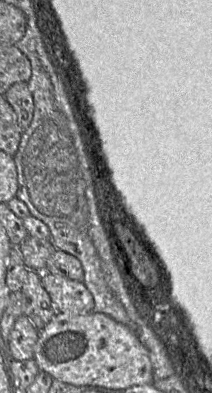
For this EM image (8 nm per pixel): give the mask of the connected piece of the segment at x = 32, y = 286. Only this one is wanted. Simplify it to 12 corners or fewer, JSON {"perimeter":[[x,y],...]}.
{"perimeter":[[24,272],[24,314],[38,332],[56,314],[41,273]]}

